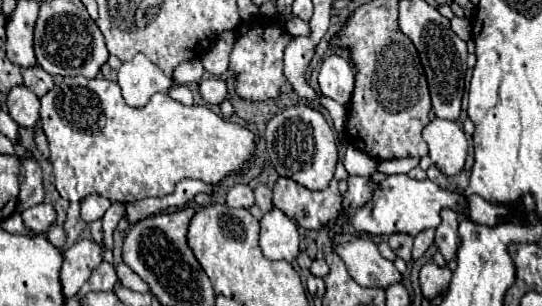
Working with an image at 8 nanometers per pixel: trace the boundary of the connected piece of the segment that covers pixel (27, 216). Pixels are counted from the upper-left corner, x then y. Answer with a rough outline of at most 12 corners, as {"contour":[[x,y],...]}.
{"contour":[[41,203],[23,211],[23,223],[45,233],[55,223],[55,209]]}

